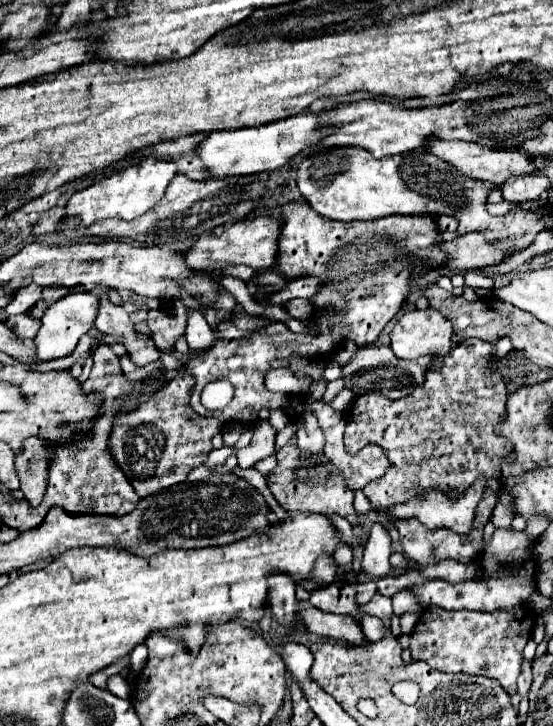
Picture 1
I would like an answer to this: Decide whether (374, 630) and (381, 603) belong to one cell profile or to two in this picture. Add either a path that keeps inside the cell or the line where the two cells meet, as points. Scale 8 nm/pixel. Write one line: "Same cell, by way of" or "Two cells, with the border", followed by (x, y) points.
Two cells, with the border (361, 615), (371, 615), (379, 617), (384, 622), (384, 625), (389, 629)

